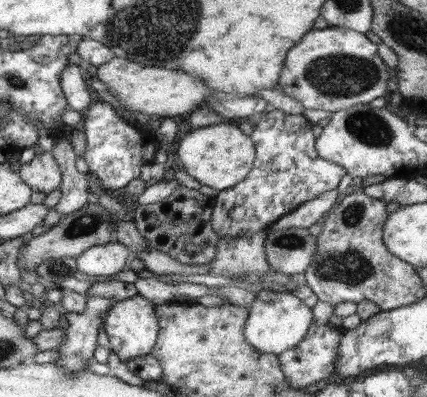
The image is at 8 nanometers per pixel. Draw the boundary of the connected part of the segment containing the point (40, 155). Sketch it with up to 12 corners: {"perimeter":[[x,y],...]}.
{"perimeter":[[38,151],[18,173],[35,191],[60,188],[62,172]]}

